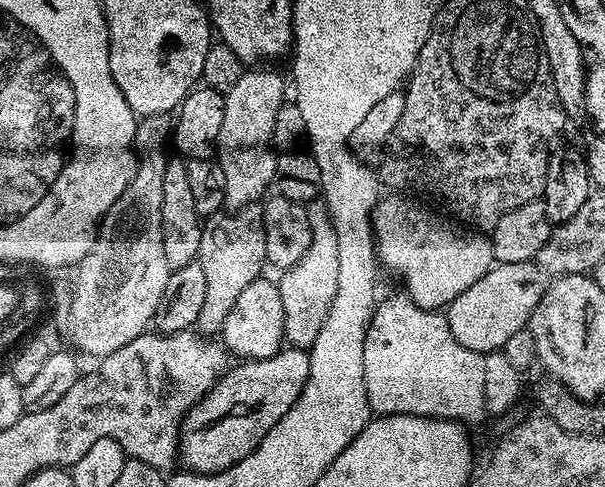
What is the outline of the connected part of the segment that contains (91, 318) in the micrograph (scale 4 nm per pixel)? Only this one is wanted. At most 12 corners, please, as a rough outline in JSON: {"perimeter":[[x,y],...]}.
{"perimeter":[[172,120],[135,127],[138,170],[76,266],[73,347],[151,327],[171,270],[160,206]]}

